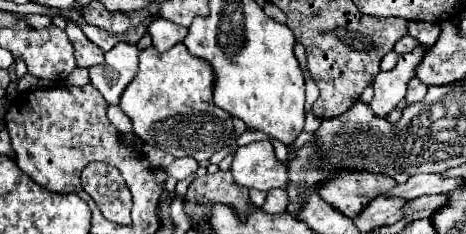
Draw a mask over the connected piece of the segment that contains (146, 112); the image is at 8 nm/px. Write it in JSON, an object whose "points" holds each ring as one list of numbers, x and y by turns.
{"points":[[177,44,167,52,157,52,153,46,149,46,147,50,139,52,139,74,123,92,119,106,131,118,133,130,143,142,153,144,155,148,173,154,175,158,191,156,201,162,209,160,215,152,219,152,233,134,231,116,213,104,213,84,215,74,211,64,189,54,185,44]]}

